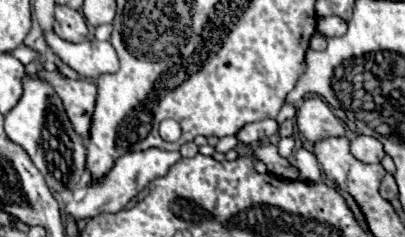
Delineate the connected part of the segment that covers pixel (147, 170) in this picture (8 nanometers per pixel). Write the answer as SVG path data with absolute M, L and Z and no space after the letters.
M148 148L142 152L128 152L124 156L120 156L112 170L108 174L104 174L100 180L92 180L90 184L84 184L80 188L74 190L72 200L68 204L64 204L64 214L72 216L76 220L84 220L84 218L96 218L98 214L104 212L120 212L140 190L144 190L148 186L148 182L152 182L158 176L166 176L168 168L172 164L176 164L180 160L180 152L166 152L160 148Z

